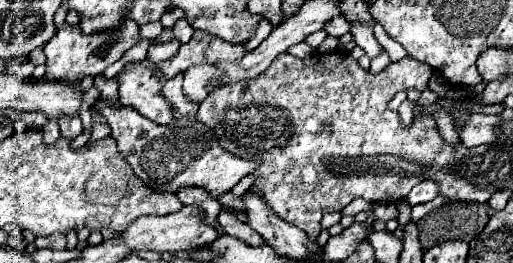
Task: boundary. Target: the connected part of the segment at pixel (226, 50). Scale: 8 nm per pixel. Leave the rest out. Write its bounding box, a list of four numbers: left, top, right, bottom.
[156,30,246,78]

